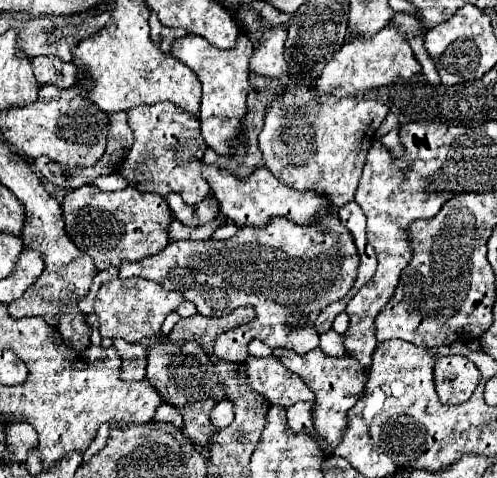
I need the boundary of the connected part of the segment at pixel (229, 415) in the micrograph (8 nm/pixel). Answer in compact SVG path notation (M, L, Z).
M223 400L211 412L211 422L215 422L215 426L219 426L219 428L225 428L229 422L233 422L233 416L235 416L233 404L229 400Z

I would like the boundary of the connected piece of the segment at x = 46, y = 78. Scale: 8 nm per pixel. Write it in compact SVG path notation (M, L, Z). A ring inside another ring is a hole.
M39 56L31 60L37 84L55 84L59 88L71 88L77 82L77 66L67 64L55 56Z

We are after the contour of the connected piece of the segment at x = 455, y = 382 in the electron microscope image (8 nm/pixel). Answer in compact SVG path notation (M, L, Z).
M443 356L437 362L435 386L443 404L463 404L471 398L481 374L463 356Z

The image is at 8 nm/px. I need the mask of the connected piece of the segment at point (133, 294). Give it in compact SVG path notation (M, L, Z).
M113 278L109 284L105 284L95 300L95 314L99 318L99 330L101 336L109 338L123 338L125 342L139 342L141 338L153 338L159 330L163 320L175 312L183 304L183 294L169 292L161 288L157 282L145 280L145 278L131 278L121 280Z

